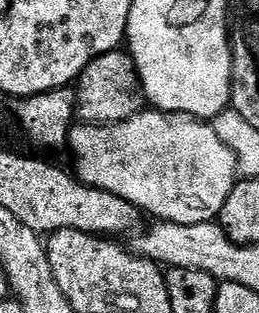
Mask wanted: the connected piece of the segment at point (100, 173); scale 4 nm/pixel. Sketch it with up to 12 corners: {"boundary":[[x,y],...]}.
{"boundary":[[206,121],[70,130],[77,178],[155,220],[217,220],[239,178]]}

